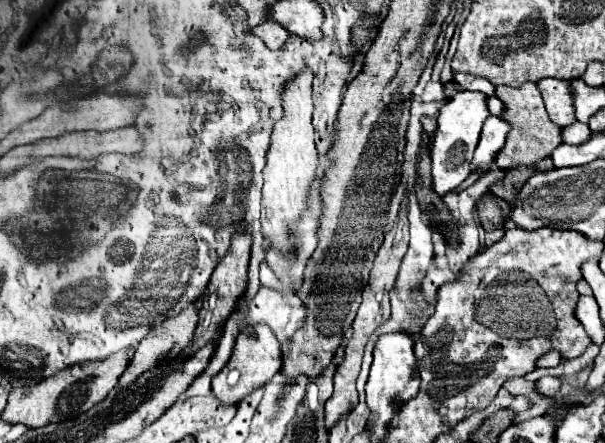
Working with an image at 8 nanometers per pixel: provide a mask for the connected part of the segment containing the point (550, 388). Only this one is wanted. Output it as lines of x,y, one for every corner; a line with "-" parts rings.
542,377
540,381
536,381
536,389
542,393
542,395
546,395
546,397
554,397
556,393
558,393
558,389
560,389
560,379
558,377

